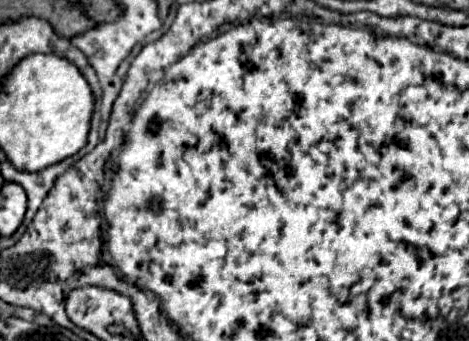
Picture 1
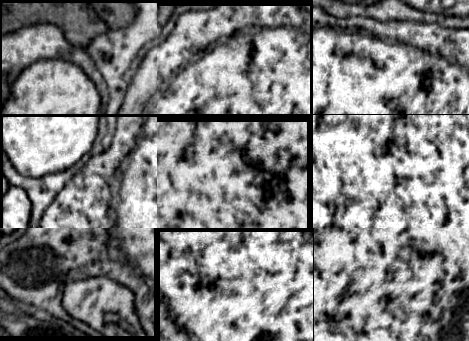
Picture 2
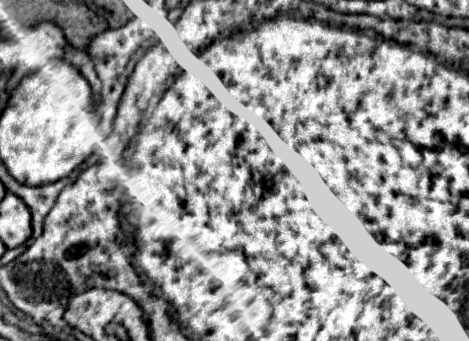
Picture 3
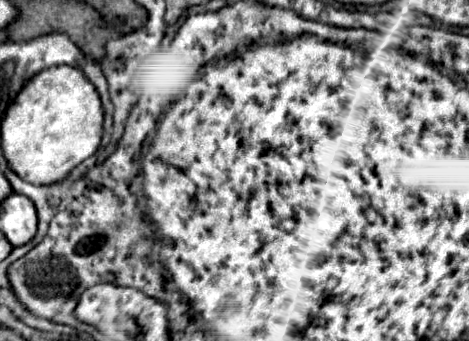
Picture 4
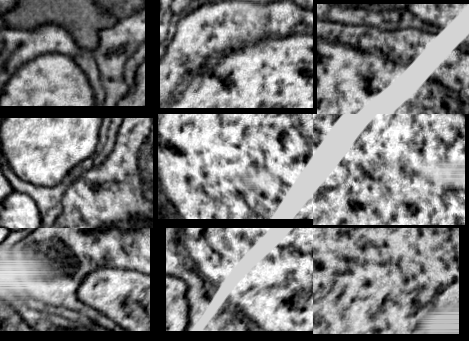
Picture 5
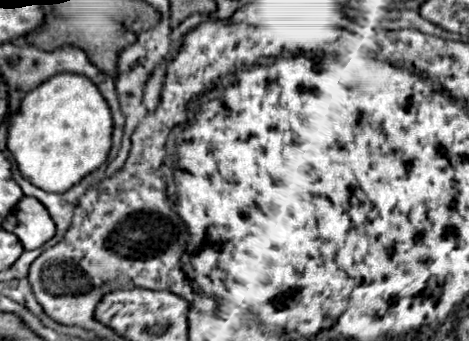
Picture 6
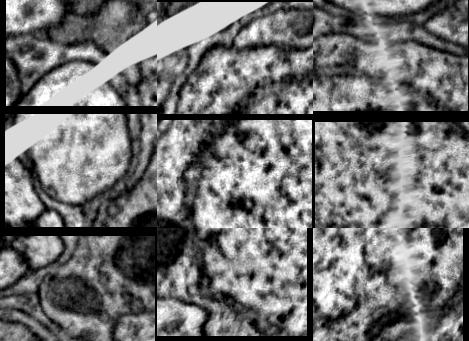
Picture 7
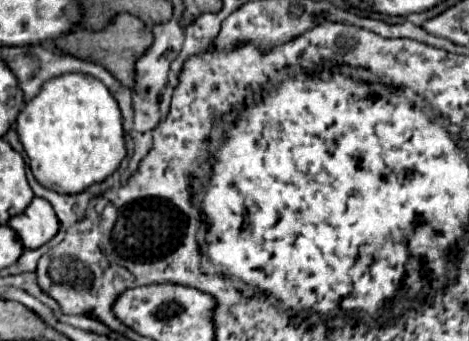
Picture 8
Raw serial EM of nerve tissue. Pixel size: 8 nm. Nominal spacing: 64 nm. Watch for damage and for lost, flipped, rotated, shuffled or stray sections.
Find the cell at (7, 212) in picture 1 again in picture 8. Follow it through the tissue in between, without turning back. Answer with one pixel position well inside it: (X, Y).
(37, 224)

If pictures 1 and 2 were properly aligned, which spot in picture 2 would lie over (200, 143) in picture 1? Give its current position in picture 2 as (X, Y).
(194, 150)

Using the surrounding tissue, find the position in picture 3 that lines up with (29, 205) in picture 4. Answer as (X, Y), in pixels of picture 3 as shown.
(28, 209)

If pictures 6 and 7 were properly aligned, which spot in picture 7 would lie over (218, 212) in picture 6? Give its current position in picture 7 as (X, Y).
(226, 226)

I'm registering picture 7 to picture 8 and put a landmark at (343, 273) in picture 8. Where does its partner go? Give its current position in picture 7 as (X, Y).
(344, 287)

